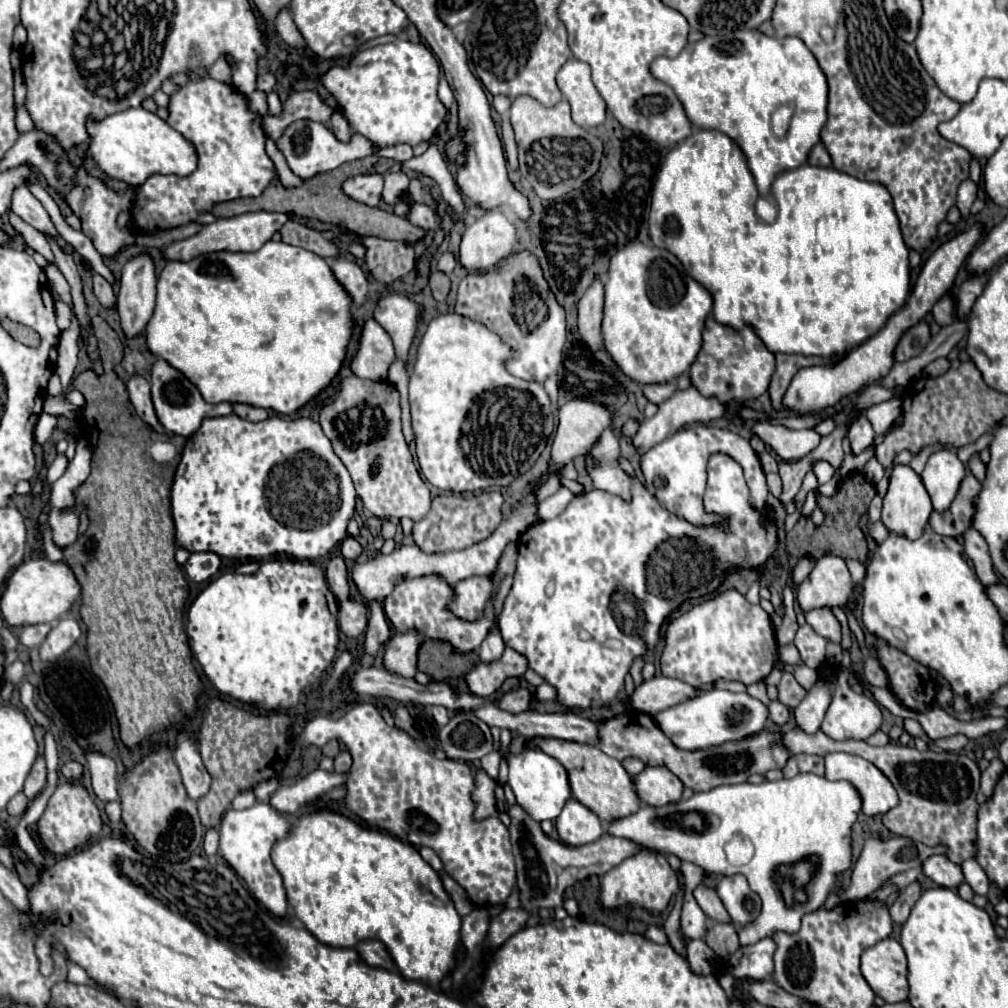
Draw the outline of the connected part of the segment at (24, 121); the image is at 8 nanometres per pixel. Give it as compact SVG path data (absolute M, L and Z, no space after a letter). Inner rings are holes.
M22 105L16 112L16 127L20 135L32 130L34 128L33 121L29 116L29 113Z

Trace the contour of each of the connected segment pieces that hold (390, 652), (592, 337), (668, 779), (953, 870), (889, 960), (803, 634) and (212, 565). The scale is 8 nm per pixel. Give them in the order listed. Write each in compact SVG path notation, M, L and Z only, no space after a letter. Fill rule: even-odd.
M415 632L395 634L389 644L385 644L383 668L401 678L413 678L417 672L417 652L421 640L423 638Z
M597 276L579 300L579 332L591 350L601 348L601 320L603 320L603 282Z
M645 766L643 772L633 776L635 792L643 804L665 806L667 802L679 802L683 784L665 766Z
M933 854L923 862L923 874L937 882L939 886L947 888L957 888L963 882L961 868L941 854Z
M885 938L867 948L861 956L861 974L871 990L885 1002L907 1000L907 960L897 940Z
M801 626L793 638L793 644L797 646L801 660L809 666L809 668L819 668L825 662L825 650L827 650L827 640L819 638L819 634L815 634L811 630L811 626Z
M203 552L203 554L191 554L187 564L185 564L185 572L193 582L205 582L211 576L219 571L221 566L221 557L211 552Z

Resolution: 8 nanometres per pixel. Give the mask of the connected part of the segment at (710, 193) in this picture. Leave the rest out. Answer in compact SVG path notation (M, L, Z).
M697 130L665 156L665 162L657 174L657 182L653 188L653 200L651 200L651 212L649 212L649 234L657 248L665 248L671 254L675 254L679 262L685 266L687 274L691 274L691 278L695 278L699 284L703 284L711 292L713 318L719 324L735 326L735 328L751 326L773 354L783 352L783 354L803 354L803 356L821 356L821 358L845 354L853 350L857 344L875 336L885 326L887 318L895 310L899 310L909 296L909 258L907 258L909 252L899 230L899 220L895 218L891 194L887 192L883 184L857 180L835 168L803 164L799 168L785 170L785 172L789 174L779 174L771 186L773 200L777 204L777 220L773 224L767 224L759 220L759 216L755 214L755 202L759 198L759 192L751 178L751 172L747 168L747 160L741 148L719 130Z

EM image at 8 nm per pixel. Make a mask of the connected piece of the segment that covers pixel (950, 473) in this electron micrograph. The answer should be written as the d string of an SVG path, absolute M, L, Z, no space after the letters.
M941 450L935 452L921 474L921 480L931 496L935 510L947 510L951 498L955 498L959 490L959 482L963 480L967 468L957 458L955 450Z

